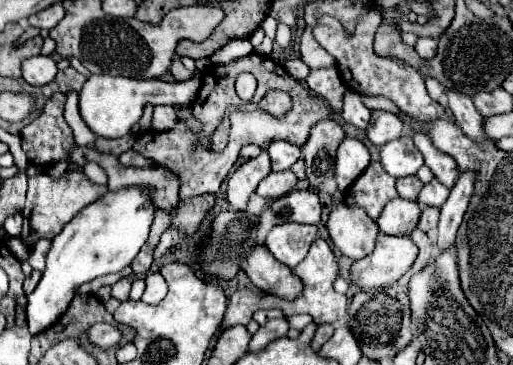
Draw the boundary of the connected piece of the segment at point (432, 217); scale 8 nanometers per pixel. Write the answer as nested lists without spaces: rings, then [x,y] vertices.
[[[425,207],[421,211],[421,219],[419,219],[417,227],[425,233],[431,233],[437,229],[437,223],[439,223],[439,209],[437,207]]]

